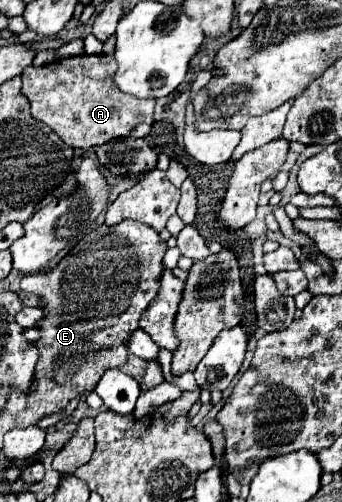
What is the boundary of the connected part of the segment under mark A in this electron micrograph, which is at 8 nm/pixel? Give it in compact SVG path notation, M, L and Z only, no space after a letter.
M75 55L67 59L55 59L49 65L41 67L25 67L23 69L23 95L31 103L31 115L49 125L69 147L83 147L89 149L93 145L103 145L117 137L145 137L153 125L153 99L137 99L133 95L127 95L119 91L119 87L113 83L111 75L117 71L115 59L107 55Z

